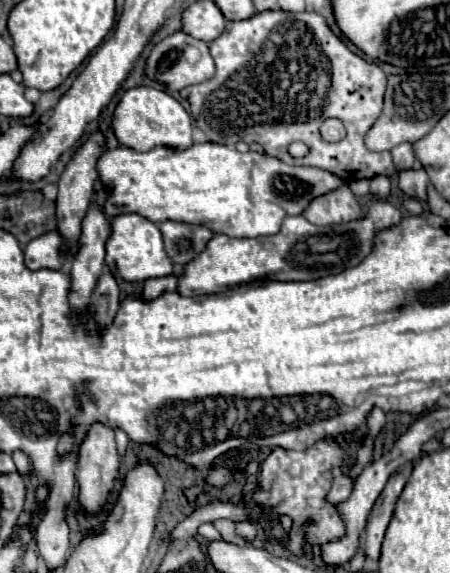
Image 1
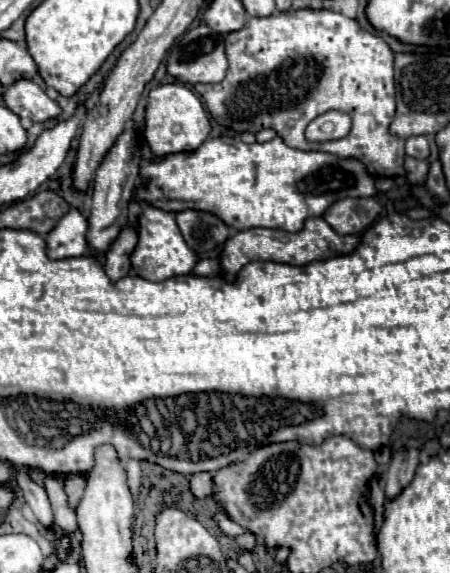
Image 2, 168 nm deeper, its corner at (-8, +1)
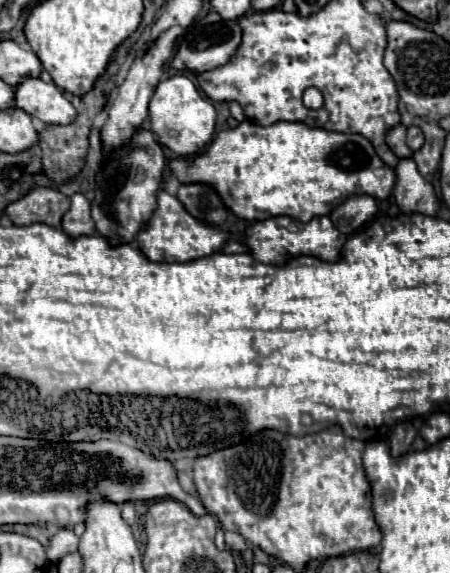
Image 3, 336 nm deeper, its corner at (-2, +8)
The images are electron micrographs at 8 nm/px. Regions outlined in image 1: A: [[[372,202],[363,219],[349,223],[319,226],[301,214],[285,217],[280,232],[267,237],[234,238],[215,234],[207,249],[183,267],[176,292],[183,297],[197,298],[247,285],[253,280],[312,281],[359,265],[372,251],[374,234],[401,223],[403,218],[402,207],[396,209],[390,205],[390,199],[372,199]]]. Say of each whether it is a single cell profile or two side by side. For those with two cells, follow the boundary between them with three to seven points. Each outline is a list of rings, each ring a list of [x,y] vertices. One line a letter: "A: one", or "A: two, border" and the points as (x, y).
A: one

